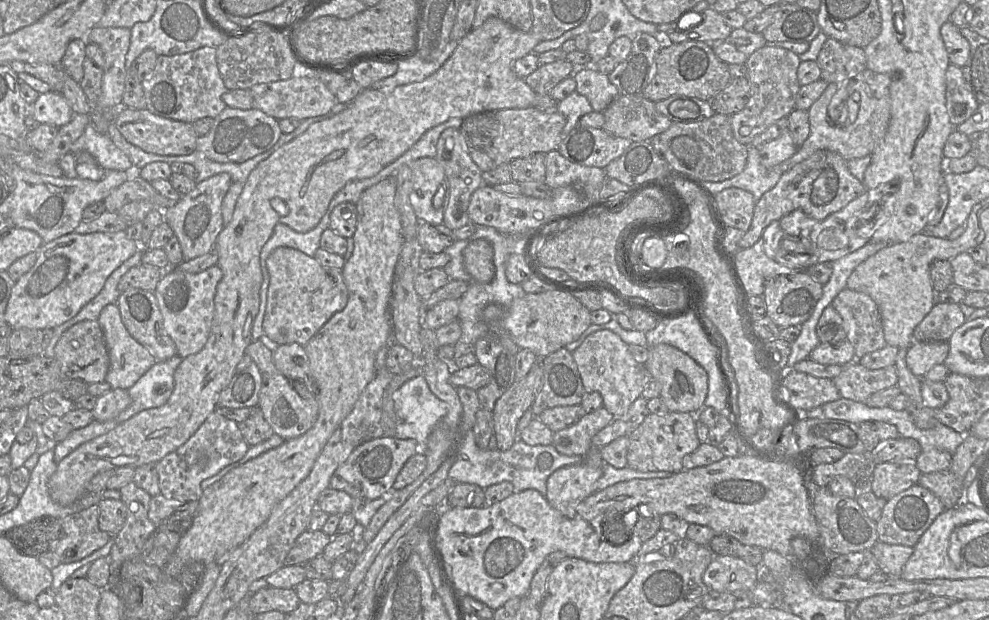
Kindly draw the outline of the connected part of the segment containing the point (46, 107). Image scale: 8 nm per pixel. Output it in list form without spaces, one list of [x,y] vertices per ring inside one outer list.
[[[53,91],[40,94],[29,106],[29,115],[39,124],[48,124],[57,128],[69,123],[74,114],[76,113],[72,111],[69,102],[62,94]]]

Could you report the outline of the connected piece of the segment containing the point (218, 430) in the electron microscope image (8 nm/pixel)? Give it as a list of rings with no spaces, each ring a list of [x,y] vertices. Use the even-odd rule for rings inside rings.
[[[214,410],[183,445],[155,464],[161,495],[185,502],[198,501],[202,495],[201,482],[240,460],[249,447],[238,424]]]

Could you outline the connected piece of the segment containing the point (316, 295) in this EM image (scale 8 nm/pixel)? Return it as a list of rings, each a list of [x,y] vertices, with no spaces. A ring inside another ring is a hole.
[[[278,247],[266,260],[270,281],[264,334],[275,344],[298,343],[305,346],[317,331],[348,302],[342,270],[322,266],[314,256],[290,247]]]

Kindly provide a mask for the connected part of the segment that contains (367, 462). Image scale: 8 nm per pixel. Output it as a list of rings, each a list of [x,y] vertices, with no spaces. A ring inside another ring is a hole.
[[[384,436],[365,442],[355,448],[348,459],[335,470],[329,487],[346,492],[357,504],[389,495],[401,468],[418,451],[418,444],[413,439]]]

